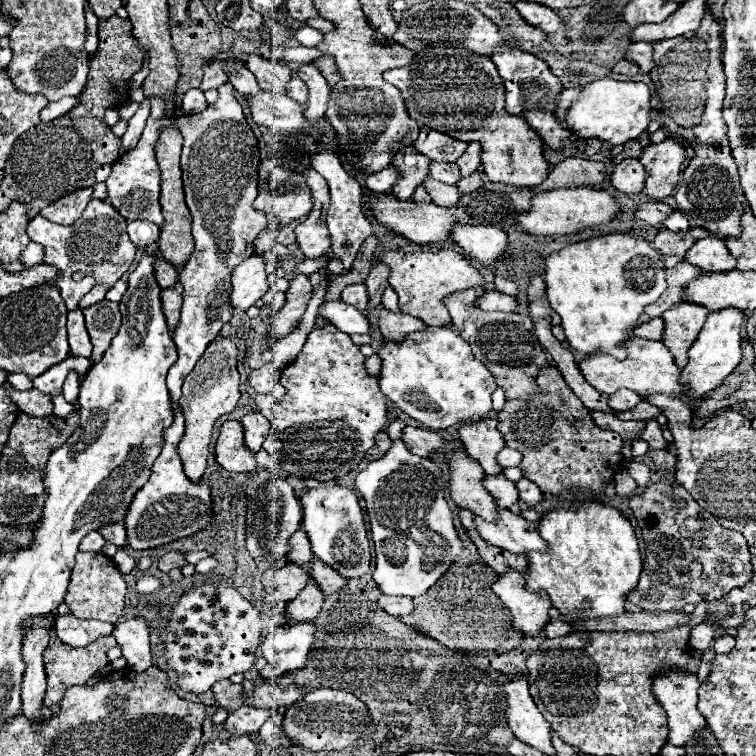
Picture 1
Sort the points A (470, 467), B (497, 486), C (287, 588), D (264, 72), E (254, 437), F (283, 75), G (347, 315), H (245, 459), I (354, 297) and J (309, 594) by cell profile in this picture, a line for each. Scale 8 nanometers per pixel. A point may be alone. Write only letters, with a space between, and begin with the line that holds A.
A
B
C
D F
E
G
H
I
J

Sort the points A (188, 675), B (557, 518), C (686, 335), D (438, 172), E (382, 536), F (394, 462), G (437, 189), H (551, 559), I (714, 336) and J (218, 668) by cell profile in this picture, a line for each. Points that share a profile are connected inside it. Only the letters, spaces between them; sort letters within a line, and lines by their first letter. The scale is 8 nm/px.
A J
B H
C
D
E F
G
I

